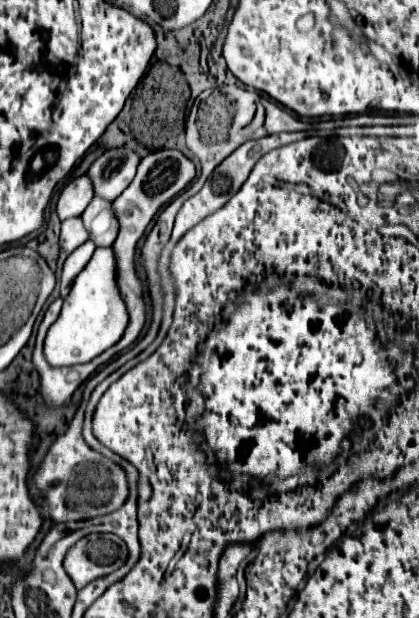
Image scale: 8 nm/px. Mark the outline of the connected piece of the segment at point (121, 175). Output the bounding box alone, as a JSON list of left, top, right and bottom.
[88,146,140,202]

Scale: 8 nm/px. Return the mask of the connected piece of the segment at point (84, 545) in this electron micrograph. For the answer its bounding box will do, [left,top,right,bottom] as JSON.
[64,534,128,590]

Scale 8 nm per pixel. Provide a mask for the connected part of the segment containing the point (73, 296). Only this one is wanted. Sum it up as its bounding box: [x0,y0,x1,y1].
[44,248,128,366]

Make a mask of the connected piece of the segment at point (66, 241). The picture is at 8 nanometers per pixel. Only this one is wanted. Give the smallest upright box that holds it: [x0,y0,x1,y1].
[60,218,88,254]

